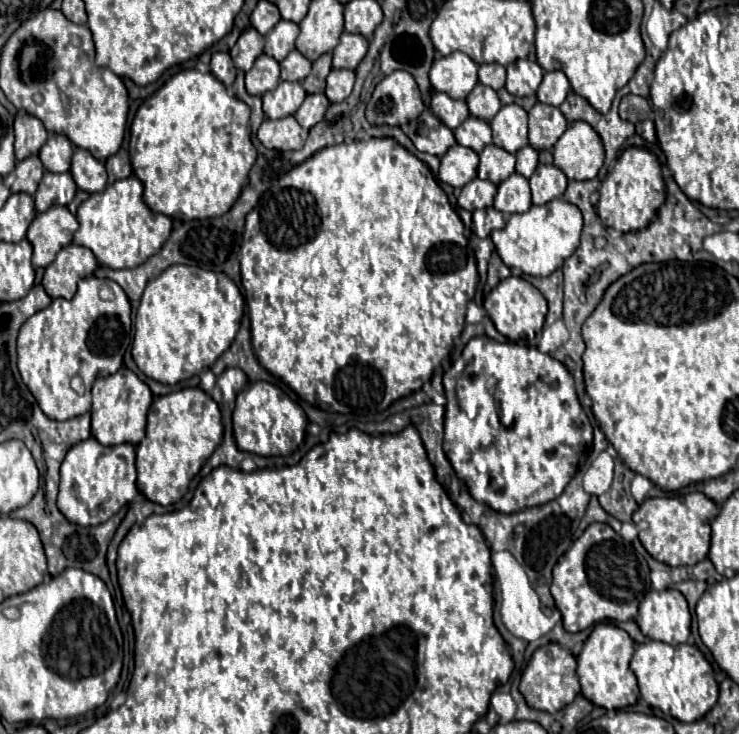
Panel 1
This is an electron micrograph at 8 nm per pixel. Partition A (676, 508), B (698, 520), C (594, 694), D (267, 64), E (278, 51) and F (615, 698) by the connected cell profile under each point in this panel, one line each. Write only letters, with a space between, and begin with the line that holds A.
A B
C F
D
E

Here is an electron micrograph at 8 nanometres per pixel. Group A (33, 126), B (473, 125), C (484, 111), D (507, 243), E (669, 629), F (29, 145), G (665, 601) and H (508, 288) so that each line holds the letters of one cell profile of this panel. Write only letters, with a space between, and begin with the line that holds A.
A F
B
C
D
E G
H

